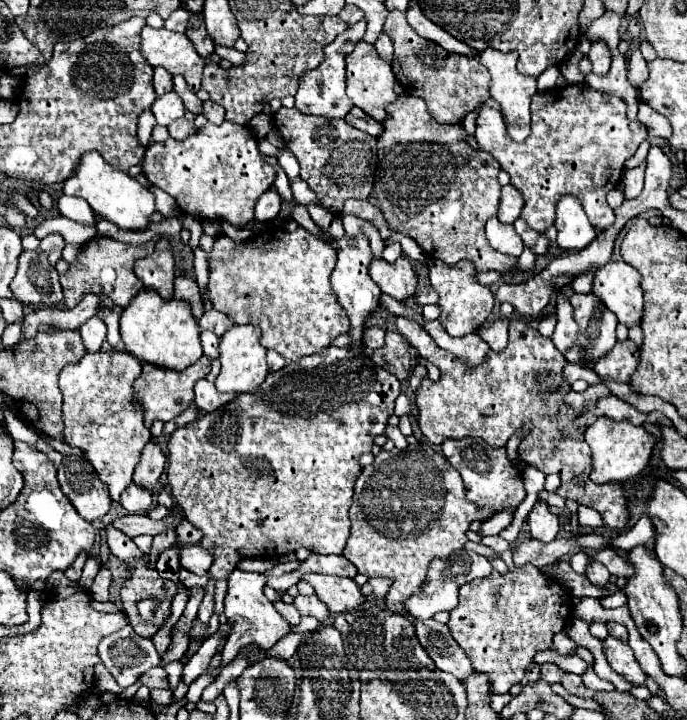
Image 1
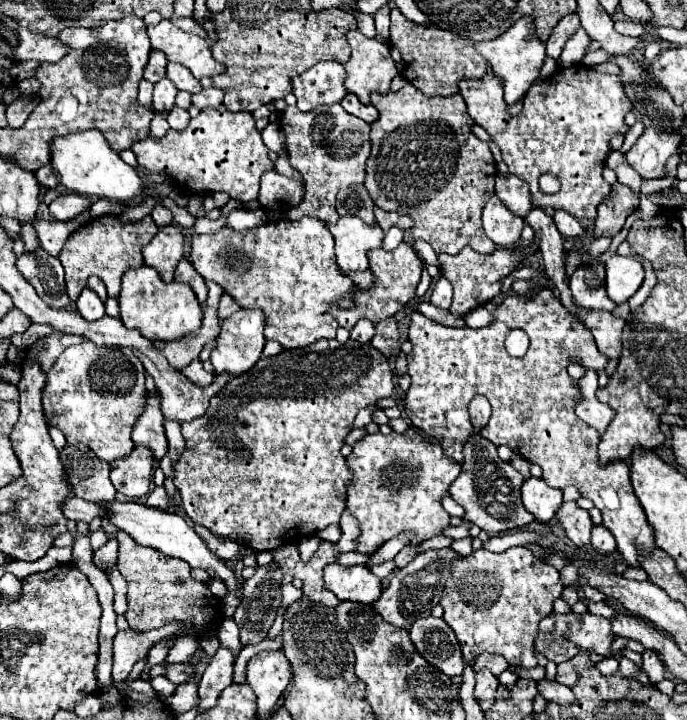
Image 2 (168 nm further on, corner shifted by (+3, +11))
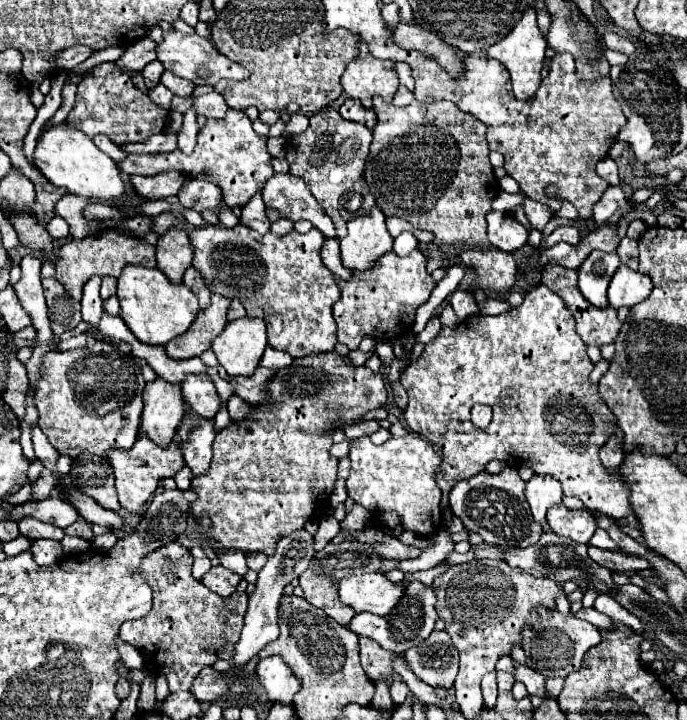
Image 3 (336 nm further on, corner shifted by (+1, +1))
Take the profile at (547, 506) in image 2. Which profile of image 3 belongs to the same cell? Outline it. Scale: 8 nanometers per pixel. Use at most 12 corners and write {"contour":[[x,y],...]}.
{"contour":[[534,474],[526,500],[536,522],[546,524],[550,506],[562,502],[560,482]]}

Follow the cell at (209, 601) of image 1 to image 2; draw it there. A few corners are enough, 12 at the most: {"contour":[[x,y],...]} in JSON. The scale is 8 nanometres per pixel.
{"contour":[[182,624],[160,630],[118,630],[112,652],[112,678],[126,680],[132,666],[150,648],[182,630]]}

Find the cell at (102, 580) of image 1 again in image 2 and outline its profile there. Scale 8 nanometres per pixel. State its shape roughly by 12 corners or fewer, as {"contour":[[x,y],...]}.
{"contour":[[108,540],[94,552],[96,568],[116,566],[118,542]]}

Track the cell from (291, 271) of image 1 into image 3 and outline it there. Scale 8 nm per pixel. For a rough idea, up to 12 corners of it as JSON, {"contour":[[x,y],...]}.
{"contour":[[318,228],[190,232],[210,292],[294,358],[332,352]]}

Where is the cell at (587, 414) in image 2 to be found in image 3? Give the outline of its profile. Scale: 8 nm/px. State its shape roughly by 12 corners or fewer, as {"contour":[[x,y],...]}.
{"contour":[[618,428],[600,448],[602,466],[612,474],[622,460],[624,434]]}

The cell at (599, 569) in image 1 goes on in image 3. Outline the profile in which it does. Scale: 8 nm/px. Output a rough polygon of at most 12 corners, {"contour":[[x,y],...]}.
{"contour":[[552,506],[546,520],[558,536],[588,544],[596,530],[584,508]]}

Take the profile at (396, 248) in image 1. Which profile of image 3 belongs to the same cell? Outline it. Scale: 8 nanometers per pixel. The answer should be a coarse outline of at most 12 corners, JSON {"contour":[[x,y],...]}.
{"contour":[[410,232],[394,238],[394,252],[406,256],[418,246]]}

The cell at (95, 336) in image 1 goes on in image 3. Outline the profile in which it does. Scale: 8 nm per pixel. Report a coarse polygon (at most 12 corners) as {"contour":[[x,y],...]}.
{"contour":[[100,276],[84,286],[82,318],[98,326],[102,316]]}

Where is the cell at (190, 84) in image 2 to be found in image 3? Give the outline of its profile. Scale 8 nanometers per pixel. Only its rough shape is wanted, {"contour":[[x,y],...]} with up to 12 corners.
{"contour":[[164,72],[160,80],[176,96],[192,96],[194,84]]}

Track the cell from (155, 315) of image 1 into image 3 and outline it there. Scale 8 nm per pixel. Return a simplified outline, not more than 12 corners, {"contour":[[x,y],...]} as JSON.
{"contour":[[124,266],[122,320],[146,344],[184,334],[198,298],[158,268]]}

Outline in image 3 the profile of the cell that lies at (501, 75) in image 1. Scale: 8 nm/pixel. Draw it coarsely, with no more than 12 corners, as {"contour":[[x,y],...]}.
{"contour":[[532,6],[488,48],[510,72],[514,96],[528,100],[542,80],[546,38]]}

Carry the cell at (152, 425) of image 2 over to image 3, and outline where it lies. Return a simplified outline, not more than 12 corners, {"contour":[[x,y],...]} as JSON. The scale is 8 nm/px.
{"contour":[[144,386],[142,432],[168,446],[184,416],[182,386]]}

